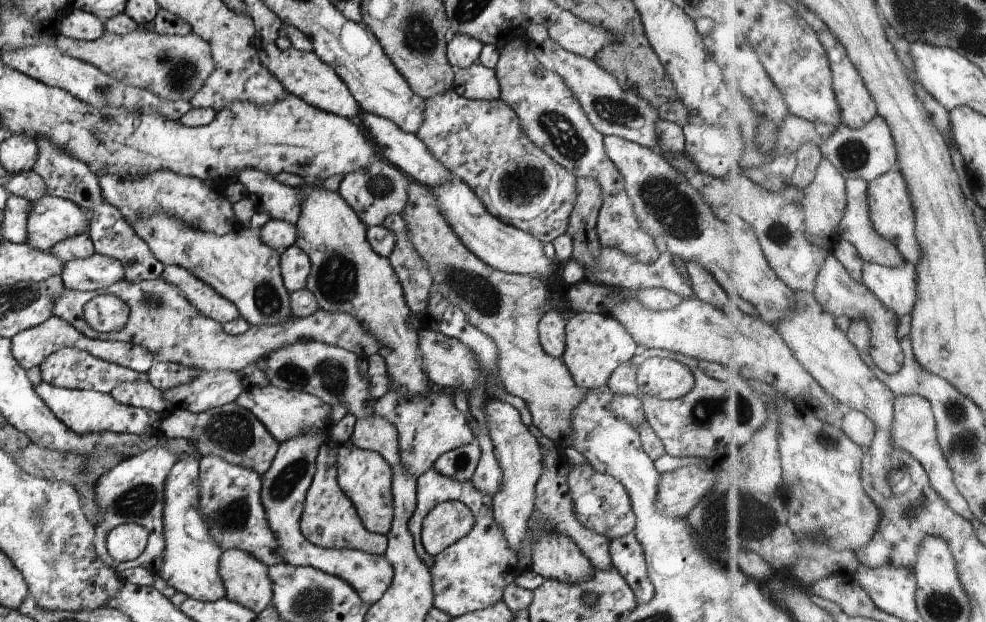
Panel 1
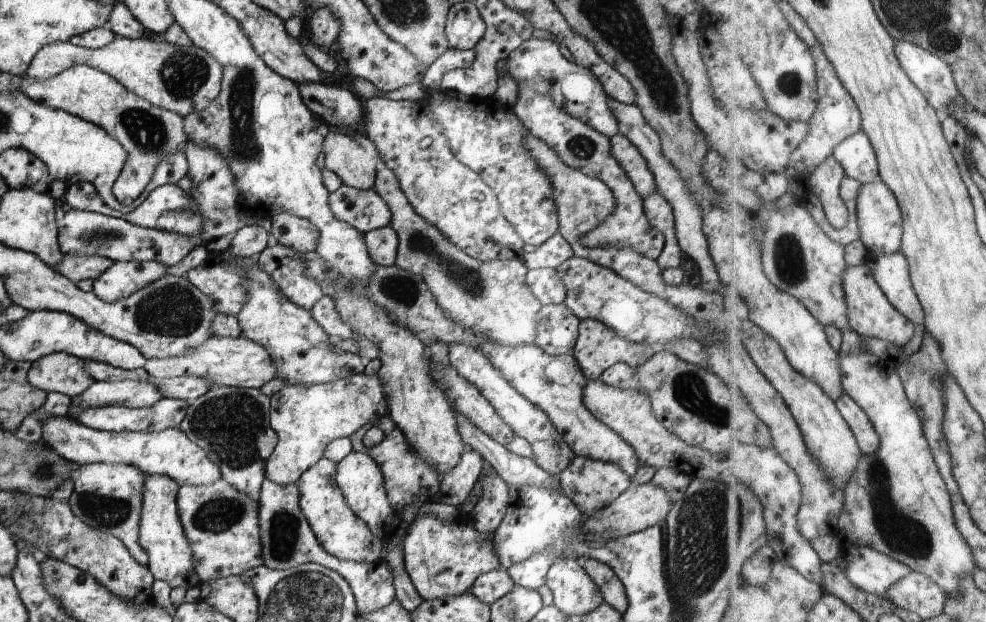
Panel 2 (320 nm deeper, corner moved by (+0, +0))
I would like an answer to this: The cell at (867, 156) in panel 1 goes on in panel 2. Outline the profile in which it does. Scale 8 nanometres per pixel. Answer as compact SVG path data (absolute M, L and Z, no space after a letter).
M862 130L852 138L845 140L837 148L835 155L847 168L850 177L857 178L863 183L883 180L877 148L866 131Z

